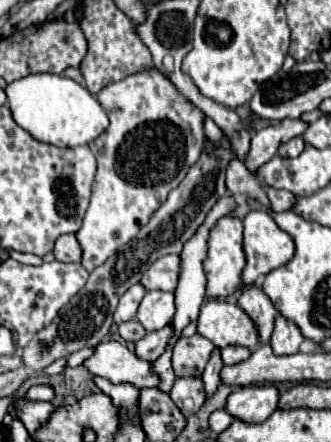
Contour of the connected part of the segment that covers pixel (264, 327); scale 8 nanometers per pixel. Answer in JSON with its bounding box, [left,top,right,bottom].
[239,284,277,344]

